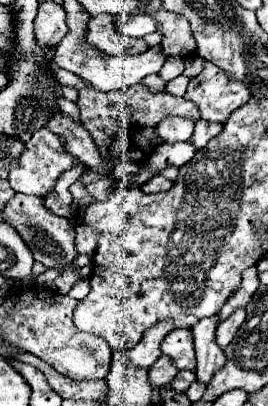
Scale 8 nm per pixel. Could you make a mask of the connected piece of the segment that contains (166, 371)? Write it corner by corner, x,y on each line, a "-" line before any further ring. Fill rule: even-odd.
162,355
152,367
148,367
148,381
152,387
162,389
164,385
168,385
174,379
176,373
178,373
178,369
170,363
168,357

